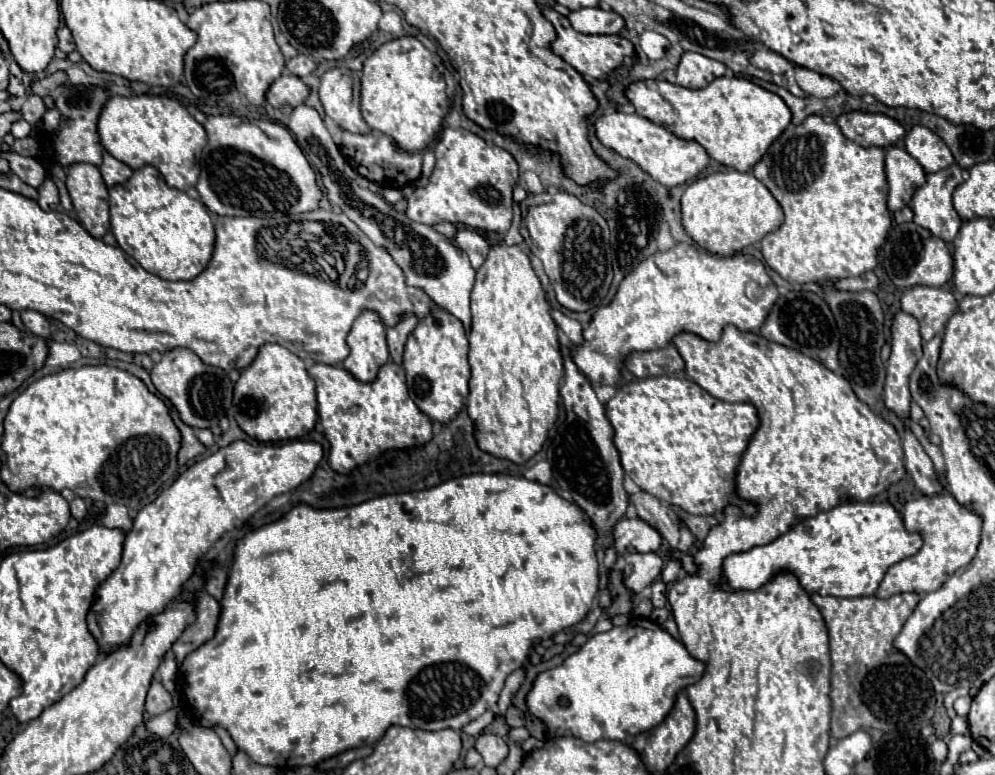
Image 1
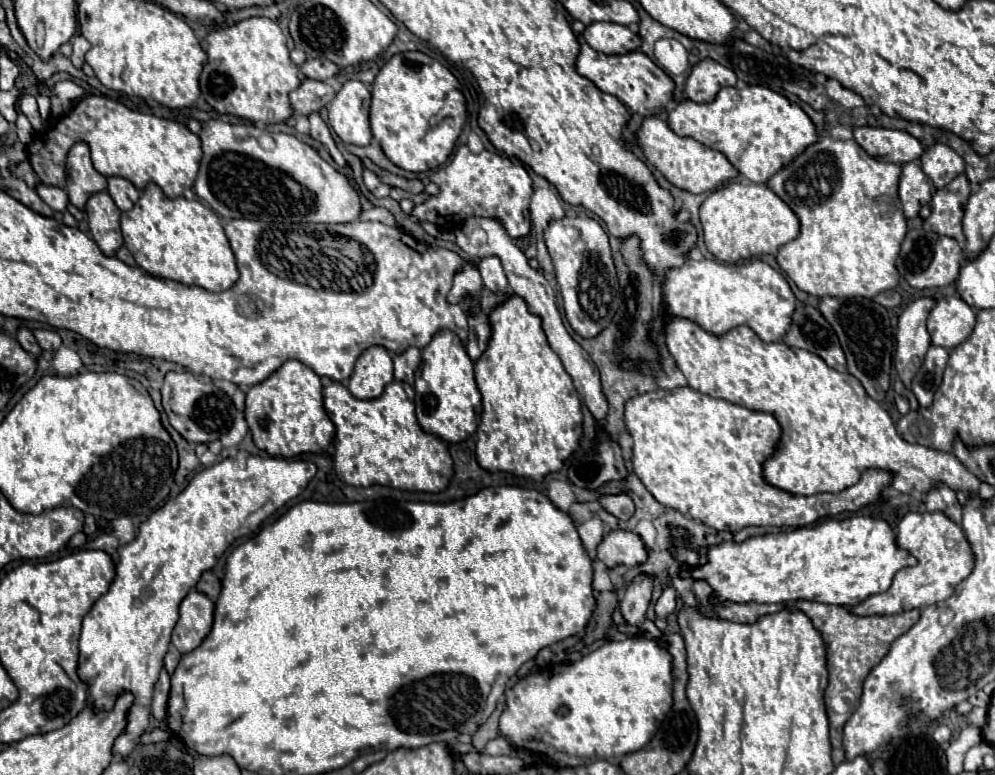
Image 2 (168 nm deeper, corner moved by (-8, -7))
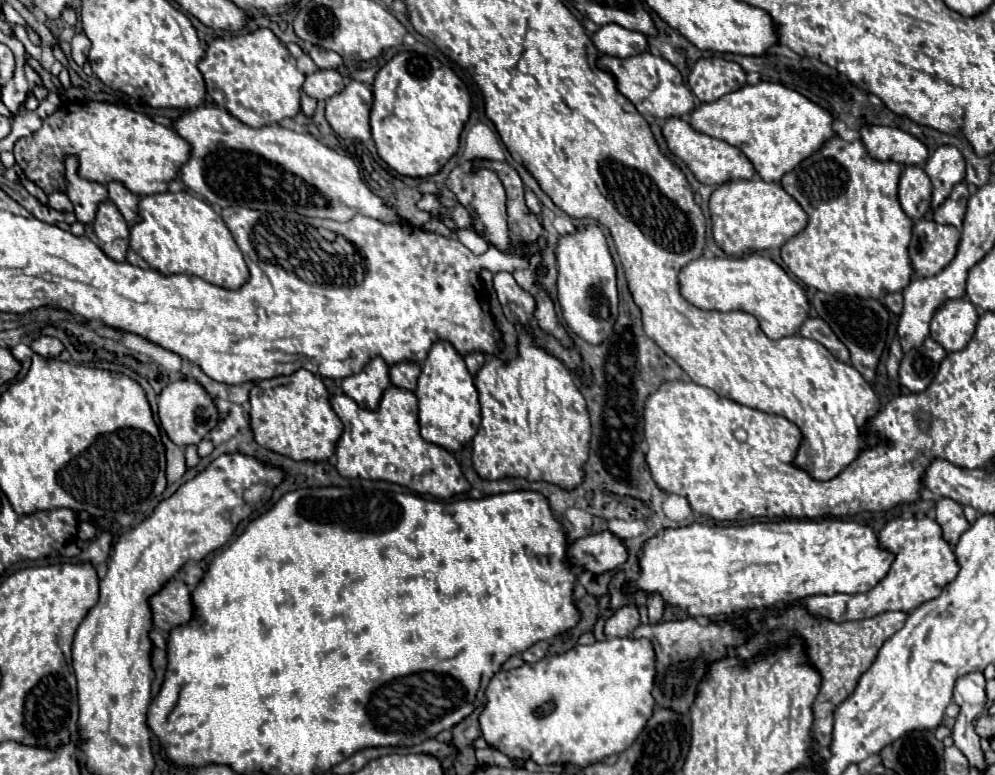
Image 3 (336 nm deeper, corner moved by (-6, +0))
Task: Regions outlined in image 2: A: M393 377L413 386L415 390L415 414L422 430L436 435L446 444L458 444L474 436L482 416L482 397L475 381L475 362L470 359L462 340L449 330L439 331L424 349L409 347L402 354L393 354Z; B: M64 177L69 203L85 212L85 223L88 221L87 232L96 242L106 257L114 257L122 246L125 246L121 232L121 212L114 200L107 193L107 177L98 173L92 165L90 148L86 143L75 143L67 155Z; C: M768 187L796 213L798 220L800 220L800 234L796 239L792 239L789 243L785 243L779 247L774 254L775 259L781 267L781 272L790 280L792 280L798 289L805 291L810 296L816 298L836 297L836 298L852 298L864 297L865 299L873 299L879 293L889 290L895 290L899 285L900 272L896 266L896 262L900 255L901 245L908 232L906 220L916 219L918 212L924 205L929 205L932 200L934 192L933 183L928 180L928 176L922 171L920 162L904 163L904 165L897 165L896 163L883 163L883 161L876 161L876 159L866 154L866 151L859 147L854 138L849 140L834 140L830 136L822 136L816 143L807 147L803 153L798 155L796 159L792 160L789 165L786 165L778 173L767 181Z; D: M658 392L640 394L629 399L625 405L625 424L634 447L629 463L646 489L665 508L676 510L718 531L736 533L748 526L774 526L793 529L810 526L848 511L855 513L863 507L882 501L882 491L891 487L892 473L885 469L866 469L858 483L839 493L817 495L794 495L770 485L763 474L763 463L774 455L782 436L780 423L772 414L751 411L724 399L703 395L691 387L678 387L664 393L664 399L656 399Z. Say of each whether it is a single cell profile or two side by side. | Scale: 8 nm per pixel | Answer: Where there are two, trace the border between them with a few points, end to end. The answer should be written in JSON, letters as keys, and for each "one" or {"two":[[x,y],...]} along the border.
{"A":{"two":[[421,350],[418,368],[414,373],[413,385]]},"B":{"two":[[106,190],[92,194],[86,201],[85,211]]},"C":{"two":[[901,166],[898,181],[898,198],[901,203],[902,213],[906,219]]},"D":"one"}

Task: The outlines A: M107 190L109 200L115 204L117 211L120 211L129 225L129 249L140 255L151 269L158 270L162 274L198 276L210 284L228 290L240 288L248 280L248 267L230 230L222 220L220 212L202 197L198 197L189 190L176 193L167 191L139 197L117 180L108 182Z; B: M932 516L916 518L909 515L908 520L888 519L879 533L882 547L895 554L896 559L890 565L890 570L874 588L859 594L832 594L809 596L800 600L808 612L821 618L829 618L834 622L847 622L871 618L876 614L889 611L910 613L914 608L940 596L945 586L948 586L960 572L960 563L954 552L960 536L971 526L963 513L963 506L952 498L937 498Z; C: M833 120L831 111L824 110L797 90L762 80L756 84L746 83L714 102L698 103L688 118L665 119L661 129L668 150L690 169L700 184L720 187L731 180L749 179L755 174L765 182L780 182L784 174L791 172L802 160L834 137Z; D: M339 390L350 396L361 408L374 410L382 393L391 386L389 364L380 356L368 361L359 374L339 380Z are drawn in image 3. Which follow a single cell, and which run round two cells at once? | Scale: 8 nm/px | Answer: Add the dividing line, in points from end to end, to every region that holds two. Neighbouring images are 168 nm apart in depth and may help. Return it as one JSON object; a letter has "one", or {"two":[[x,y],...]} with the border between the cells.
{"A":{"two":[[139,197],[136,204],[138,219],[129,225]]},"B":{"two":[[933,515],[939,523],[942,536],[954,545]]},"C":{"two":[[688,118],[688,122],[696,130],[722,139],[737,147],[749,161],[755,173]]},"D":"one"}

